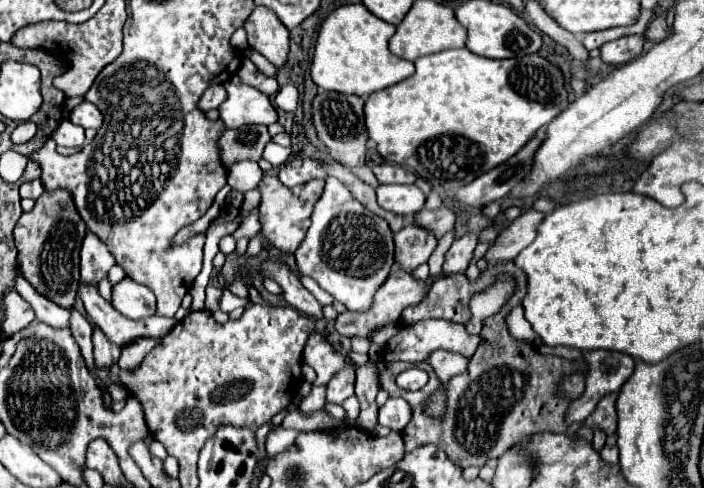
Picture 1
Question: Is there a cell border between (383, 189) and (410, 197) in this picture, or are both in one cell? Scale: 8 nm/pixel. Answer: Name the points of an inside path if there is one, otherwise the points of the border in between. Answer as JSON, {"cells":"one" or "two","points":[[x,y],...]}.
{"cells":"one","points":[[409,195]]}

